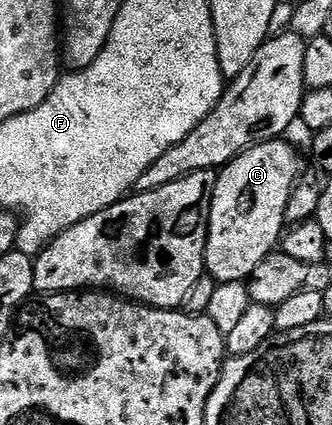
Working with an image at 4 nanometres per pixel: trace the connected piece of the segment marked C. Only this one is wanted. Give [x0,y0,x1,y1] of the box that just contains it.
[204,138,301,284]

